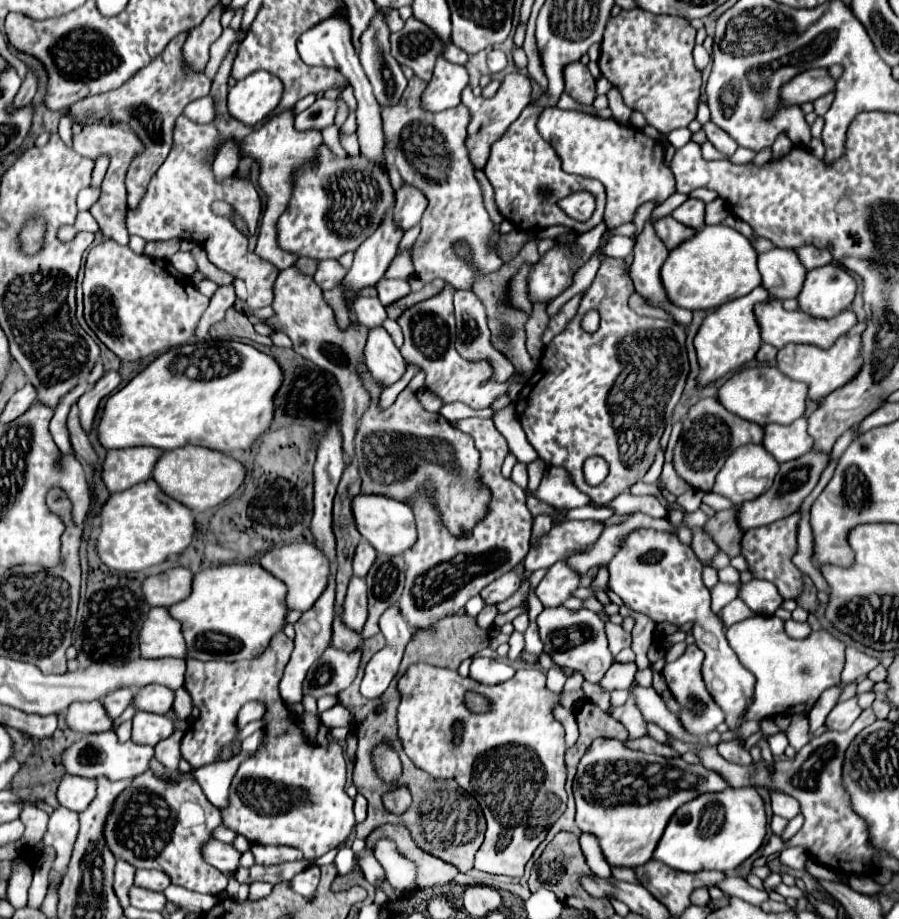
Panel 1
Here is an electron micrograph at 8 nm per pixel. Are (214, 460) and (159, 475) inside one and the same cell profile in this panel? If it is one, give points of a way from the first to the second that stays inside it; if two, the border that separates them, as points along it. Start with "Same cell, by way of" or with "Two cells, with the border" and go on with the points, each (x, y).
Same cell, by way of (183, 484)

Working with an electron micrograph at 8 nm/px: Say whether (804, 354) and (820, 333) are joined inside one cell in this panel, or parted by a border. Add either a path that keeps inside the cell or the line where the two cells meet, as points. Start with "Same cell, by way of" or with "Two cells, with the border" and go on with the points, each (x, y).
Two cells, with the border (778, 350), (781, 350), (789, 343), (816, 345), (822, 348), (832, 347), (833, 343), (843, 333), (849, 331), (858, 322)

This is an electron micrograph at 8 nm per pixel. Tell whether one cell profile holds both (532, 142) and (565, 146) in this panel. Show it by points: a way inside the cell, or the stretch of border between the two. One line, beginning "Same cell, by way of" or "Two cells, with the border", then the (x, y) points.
Two cells, with the border (542, 110), (536, 124), (538, 132), (545, 138), (545, 141), (552, 143), (555, 151), (561, 157), (564, 172), (598, 179), (604, 185)

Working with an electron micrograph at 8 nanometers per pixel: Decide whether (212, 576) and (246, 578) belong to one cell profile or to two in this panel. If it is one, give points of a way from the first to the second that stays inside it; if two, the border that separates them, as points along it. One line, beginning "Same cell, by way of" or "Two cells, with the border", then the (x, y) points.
Same cell, by way of (237, 587)

